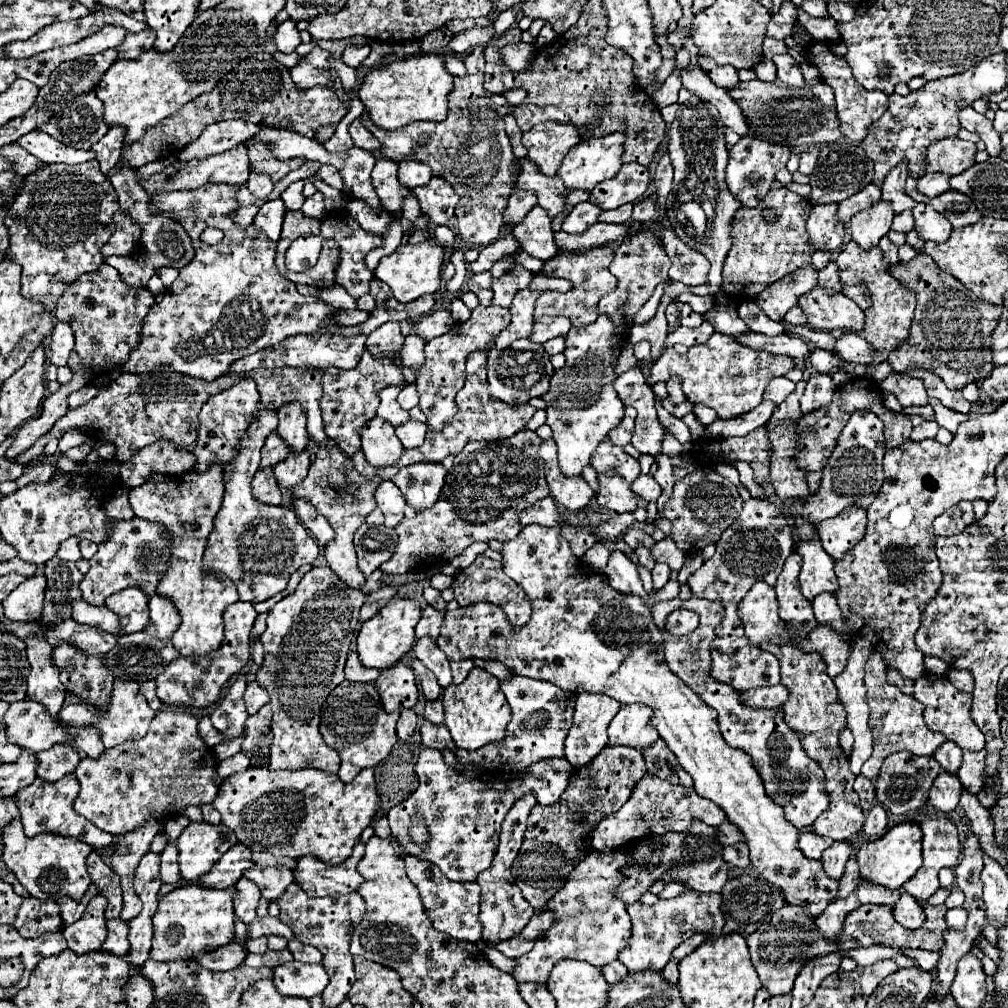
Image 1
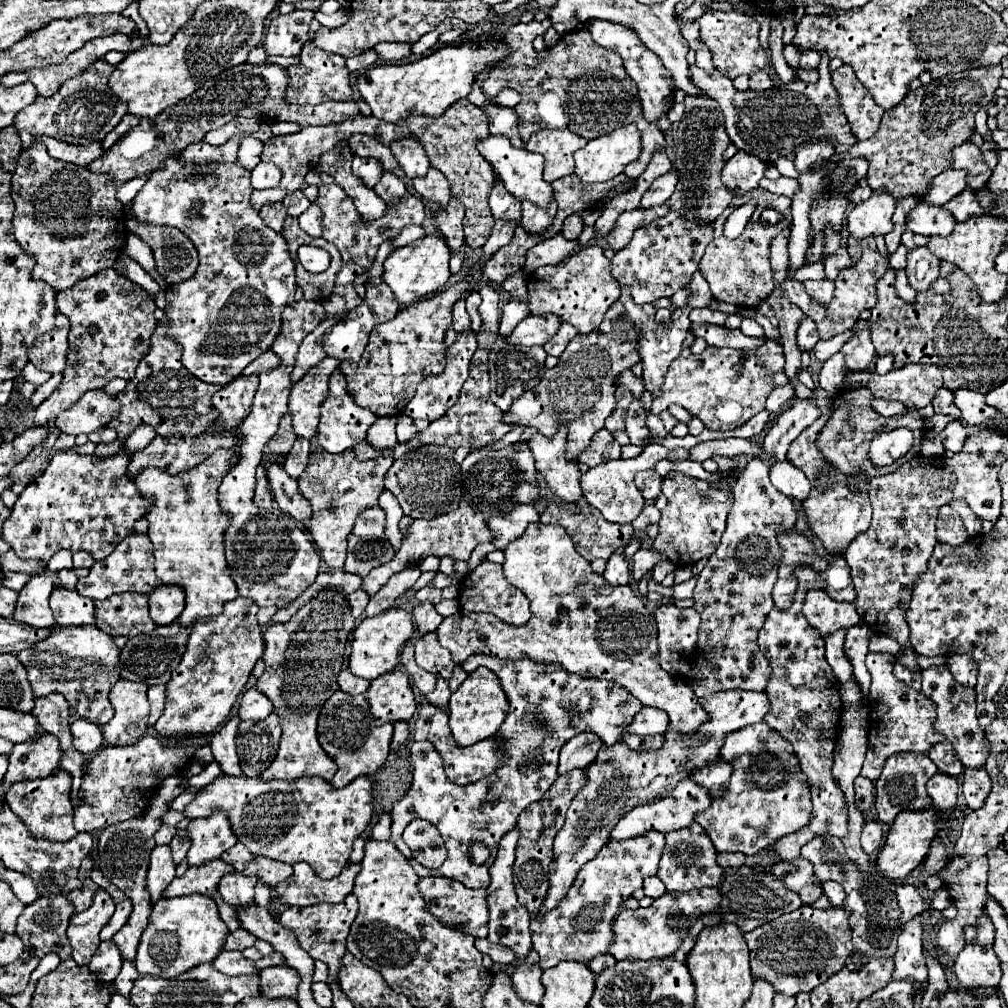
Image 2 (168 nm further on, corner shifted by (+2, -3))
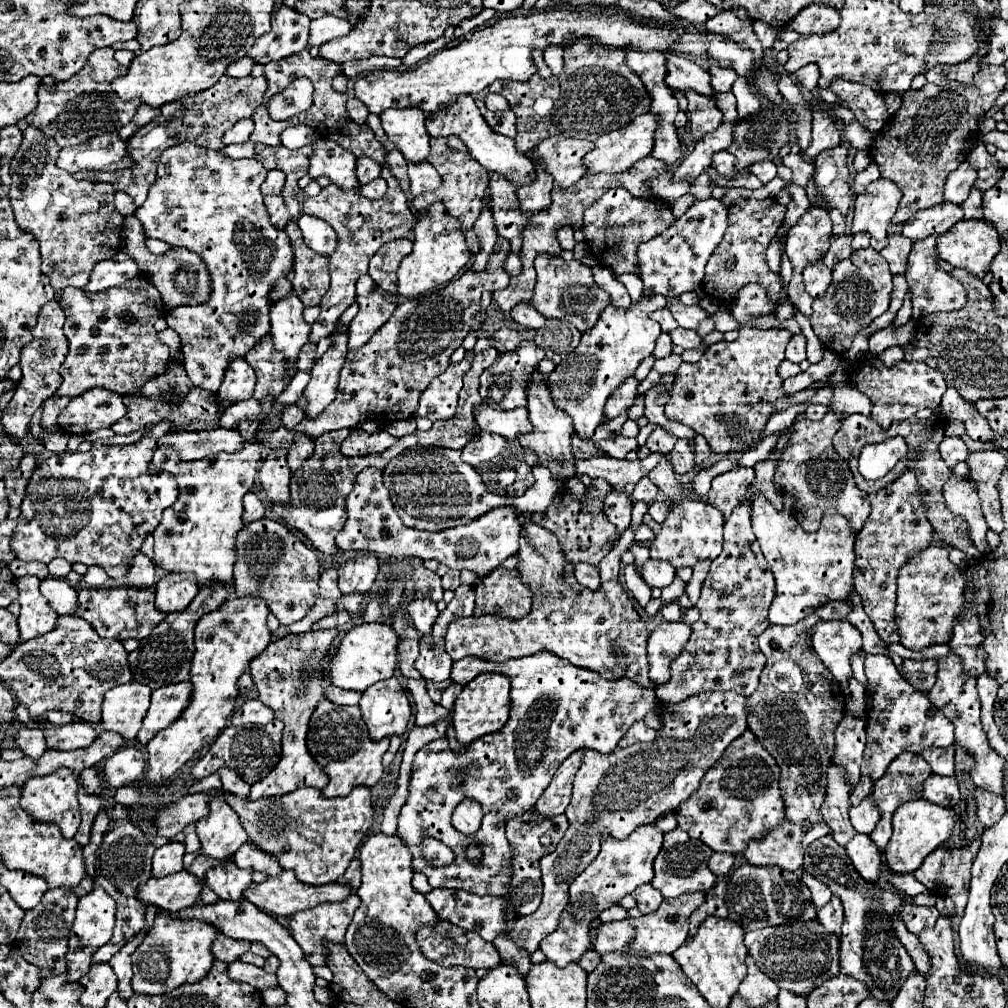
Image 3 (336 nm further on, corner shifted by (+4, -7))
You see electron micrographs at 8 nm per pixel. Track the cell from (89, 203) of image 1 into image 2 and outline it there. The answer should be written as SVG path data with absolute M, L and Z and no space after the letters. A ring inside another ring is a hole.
M33 141L21 151L17 159L17 169L11 181L11 193L15 201L13 229L17 243L31 255L35 255L37 265L33 269L33 279L43 279L55 291L63 291L81 279L87 279L107 267L113 267L117 257L125 249L125 209L115 197L115 185L111 177L103 173L91 173L85 167L75 167L71 163L57 161L49 157L43 143Z

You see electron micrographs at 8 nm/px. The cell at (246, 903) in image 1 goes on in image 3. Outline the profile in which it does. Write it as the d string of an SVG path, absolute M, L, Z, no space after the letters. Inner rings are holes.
M229 863L225 867L209 869L205 877L209 877L209 887L221 897L221 899L233 899L241 901L245 895L245 889L251 885L251 869L239 869L237 865Z

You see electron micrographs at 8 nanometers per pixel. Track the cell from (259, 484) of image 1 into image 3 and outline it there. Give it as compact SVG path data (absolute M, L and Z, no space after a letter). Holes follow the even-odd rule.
M249 491L249 493L245 495L245 499L243 499L243 509L245 509L243 521L255 521L255 519L261 519L261 517L265 515L265 505L263 505L263 501L259 499L259 495L253 493L253 491Z

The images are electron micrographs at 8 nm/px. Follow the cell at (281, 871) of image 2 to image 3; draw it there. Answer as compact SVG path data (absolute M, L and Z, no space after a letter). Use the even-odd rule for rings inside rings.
M245 843L239 847L239 851L233 855L233 863L237 867L245 867L245 869L253 869L253 871L261 871L267 877L277 877L283 873L283 867L277 863L277 859L261 849L257 849L251 843Z

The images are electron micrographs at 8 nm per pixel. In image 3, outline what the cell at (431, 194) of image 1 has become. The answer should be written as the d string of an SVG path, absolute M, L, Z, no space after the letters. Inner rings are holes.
M431 163L425 165L409 165L409 181L411 181L411 195L423 195L441 187L441 175Z

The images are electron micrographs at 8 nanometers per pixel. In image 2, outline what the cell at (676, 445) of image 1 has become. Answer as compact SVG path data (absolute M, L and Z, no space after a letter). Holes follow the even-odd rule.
M649 413L646 418L646 426L649 428L649 431L651 431L651 433L655 433L655 435L665 435L665 433L667 433L659 415Z

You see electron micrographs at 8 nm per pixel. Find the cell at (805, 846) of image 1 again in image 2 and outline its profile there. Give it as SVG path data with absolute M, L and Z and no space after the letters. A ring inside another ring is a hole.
M815 837L811 843L807 843L801 849L801 857L811 861L815 867L815 875L821 883L825 881L837 881L843 885L847 897L843 903L843 909L849 913L849 925L853 933L853 951L851 955L861 955L865 961L861 965L847 963L849 969L859 971L863 965L867 965L869 959L879 959L879 957L893 957L897 953L897 937L903 929L903 925L925 911L923 897L919 895L917 887L909 883L897 883L897 881L887 881L885 877L879 877L879 873L859 873L855 869L855 863L847 857L843 843L839 837Z

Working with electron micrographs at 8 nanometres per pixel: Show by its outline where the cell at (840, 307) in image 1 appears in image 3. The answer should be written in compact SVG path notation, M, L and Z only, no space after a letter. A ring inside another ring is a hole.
M823 261L807 265L803 271L803 281L805 281L807 293L813 299L819 299L827 293L829 285L831 285L831 269L827 269Z

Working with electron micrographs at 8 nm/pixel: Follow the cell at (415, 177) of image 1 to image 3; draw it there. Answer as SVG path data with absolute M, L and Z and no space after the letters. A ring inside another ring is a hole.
M385 109L379 115L385 135L403 153L409 163L423 163L429 155L429 135L425 129L425 113L421 109Z

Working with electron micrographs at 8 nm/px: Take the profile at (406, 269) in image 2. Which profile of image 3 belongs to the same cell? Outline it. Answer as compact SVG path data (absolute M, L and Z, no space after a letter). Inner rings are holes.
M433 205L433 209L421 213L413 235L413 251L403 257L397 267L397 295L405 299L415 299L425 291L447 285L471 259L461 227L451 217L445 217L445 209L441 209L441 205Z

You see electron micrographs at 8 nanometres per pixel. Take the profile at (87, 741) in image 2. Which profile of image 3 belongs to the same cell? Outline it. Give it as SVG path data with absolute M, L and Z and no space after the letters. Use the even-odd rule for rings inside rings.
M73 721L69 725L63 725L61 729L45 729L43 733L49 743L49 749L63 749L63 751L85 749L97 737L93 725L85 721Z

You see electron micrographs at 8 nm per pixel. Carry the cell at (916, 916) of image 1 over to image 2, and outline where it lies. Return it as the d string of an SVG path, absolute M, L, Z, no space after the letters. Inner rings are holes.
M921 915L913 917L905 923L901 935L899 935L899 951L895 955L895 973L893 979L911 979L915 985L919 985L919 993L927 989L927 965L923 957L921 937Z

